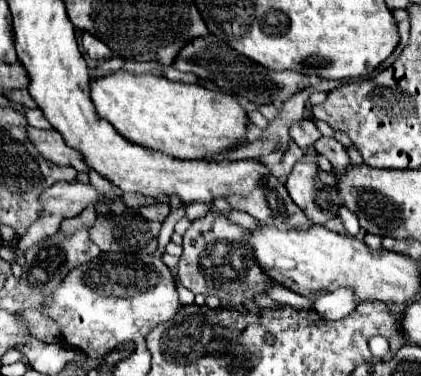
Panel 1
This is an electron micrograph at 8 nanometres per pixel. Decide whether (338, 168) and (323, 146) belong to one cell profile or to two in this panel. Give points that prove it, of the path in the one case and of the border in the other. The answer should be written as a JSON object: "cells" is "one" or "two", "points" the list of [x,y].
{"cells":"one","points":[[338,167]]}

